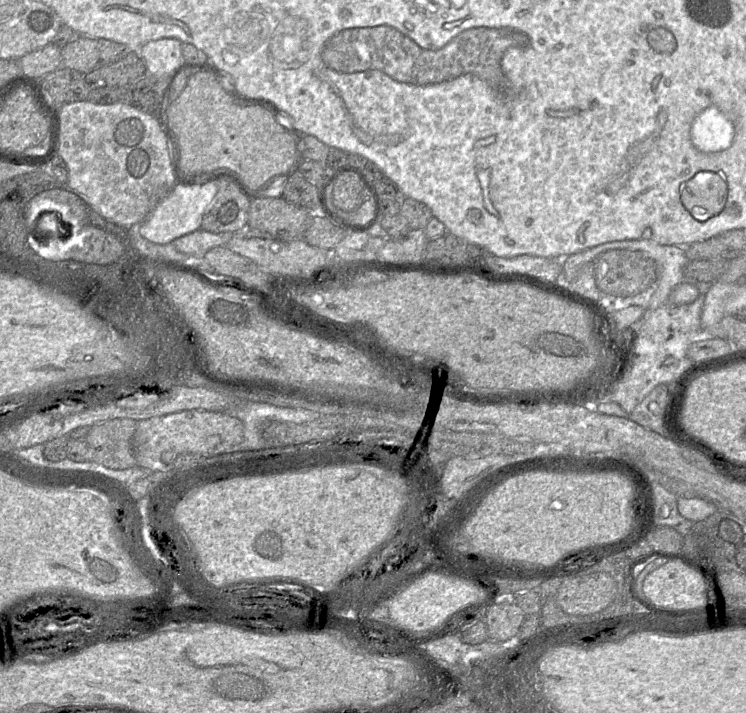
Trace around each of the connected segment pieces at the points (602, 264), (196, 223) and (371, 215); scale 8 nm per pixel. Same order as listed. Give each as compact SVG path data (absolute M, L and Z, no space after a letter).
M614 249L601 254L595 262L595 279L598 288L608 296L629 297L652 285L658 286L659 266L640 251Z
M208 183L201 186L175 185L140 224L139 232L142 237L156 244L168 244L174 240L201 229L202 219L217 193L217 184Z
M353 171L341 173L329 185L326 202L332 211L352 224L368 226L376 218L378 196Z

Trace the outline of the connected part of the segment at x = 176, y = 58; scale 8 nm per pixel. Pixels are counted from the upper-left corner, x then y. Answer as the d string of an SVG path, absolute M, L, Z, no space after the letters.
M162 38L147 42L139 52L151 76L167 77L167 82L181 69L181 42L173 38Z

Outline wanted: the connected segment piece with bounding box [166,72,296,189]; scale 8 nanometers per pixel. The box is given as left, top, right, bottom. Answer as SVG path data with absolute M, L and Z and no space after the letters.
M200 72L191 76L167 108L166 116L178 138L180 167L187 179L229 169L254 189L286 171L294 162L296 147L293 138L277 125L271 114L257 106L242 108L234 105L211 73Z

